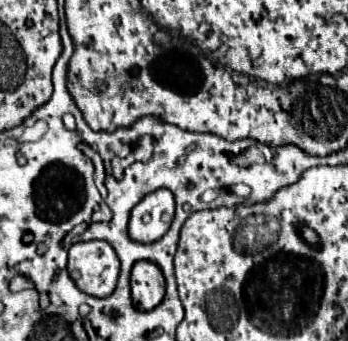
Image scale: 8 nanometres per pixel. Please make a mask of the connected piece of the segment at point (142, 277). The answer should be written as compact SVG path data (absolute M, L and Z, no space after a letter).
M137 261L131 271L131 299L139 311L151 311L163 301L165 277L151 261Z

